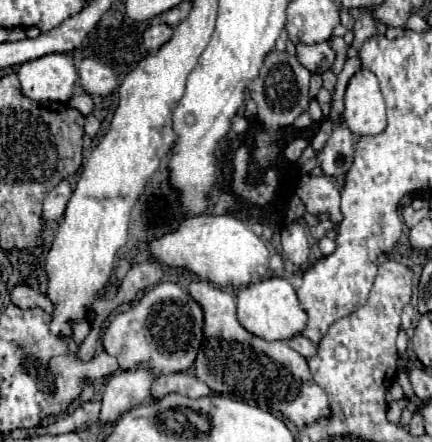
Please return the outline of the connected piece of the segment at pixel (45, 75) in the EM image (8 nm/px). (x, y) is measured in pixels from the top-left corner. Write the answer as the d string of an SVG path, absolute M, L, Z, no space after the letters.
M50 53L20 65L18 71L24 95L36 101L70 101L78 83L78 69L70 55Z

